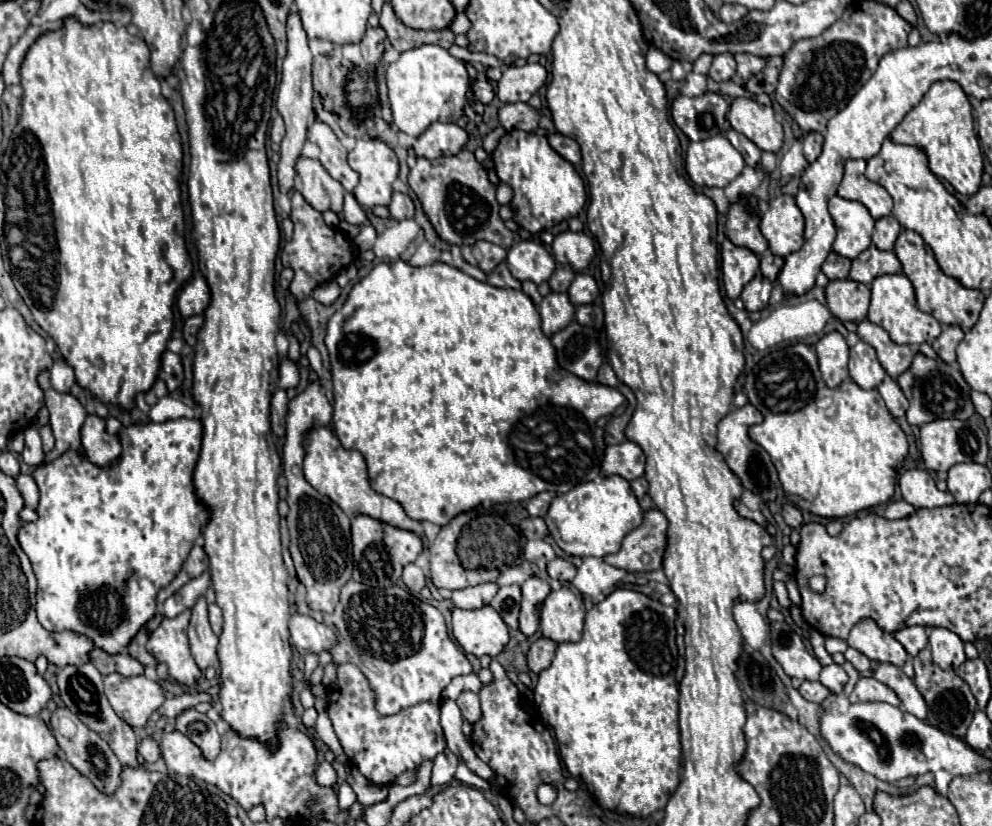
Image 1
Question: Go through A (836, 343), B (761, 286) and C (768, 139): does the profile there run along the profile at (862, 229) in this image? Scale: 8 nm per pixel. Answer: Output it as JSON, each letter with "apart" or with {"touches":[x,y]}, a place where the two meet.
{"A":"apart","B":"apart","C":"apart"}

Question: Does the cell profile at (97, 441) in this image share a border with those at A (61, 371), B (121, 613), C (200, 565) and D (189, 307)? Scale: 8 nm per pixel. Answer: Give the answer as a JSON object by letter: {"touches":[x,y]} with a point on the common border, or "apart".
{"A":"apart","B":{"touches":[112,461]},"C":"apart","D":"apart"}

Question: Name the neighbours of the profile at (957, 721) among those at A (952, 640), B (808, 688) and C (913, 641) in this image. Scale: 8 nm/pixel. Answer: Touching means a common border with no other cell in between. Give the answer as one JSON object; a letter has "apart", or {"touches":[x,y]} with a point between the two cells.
{"A":{"touches":[936,663]},"B":"apart","C":{"touches":[920,651]}}

